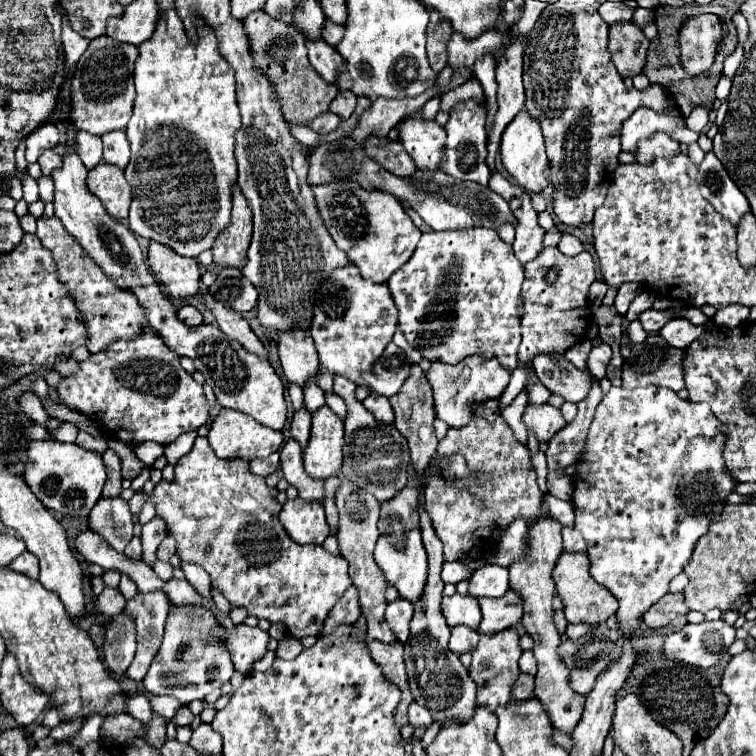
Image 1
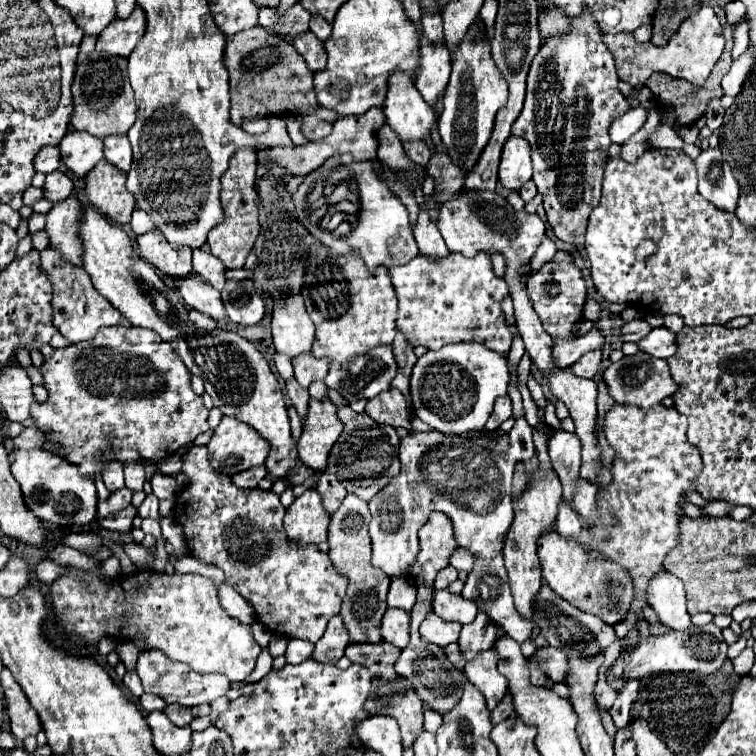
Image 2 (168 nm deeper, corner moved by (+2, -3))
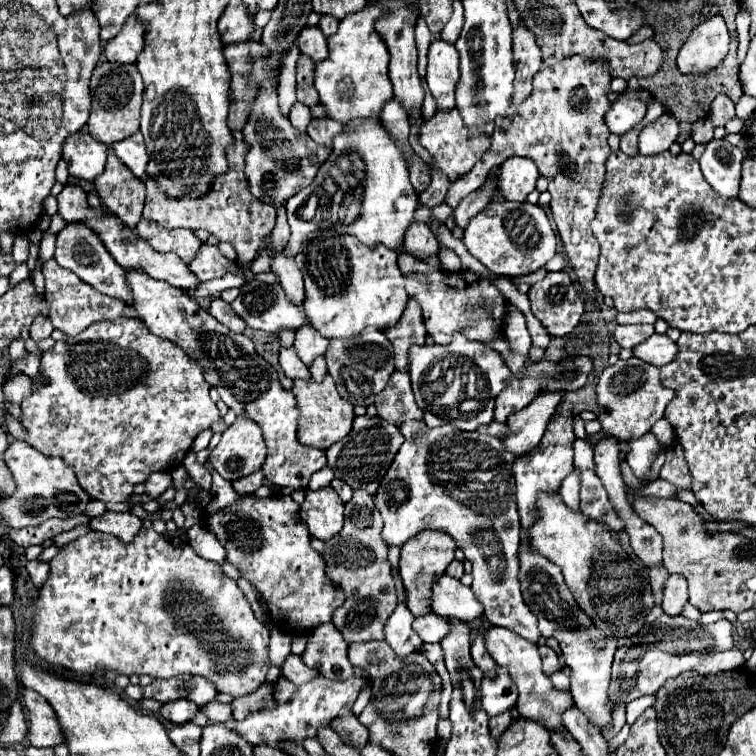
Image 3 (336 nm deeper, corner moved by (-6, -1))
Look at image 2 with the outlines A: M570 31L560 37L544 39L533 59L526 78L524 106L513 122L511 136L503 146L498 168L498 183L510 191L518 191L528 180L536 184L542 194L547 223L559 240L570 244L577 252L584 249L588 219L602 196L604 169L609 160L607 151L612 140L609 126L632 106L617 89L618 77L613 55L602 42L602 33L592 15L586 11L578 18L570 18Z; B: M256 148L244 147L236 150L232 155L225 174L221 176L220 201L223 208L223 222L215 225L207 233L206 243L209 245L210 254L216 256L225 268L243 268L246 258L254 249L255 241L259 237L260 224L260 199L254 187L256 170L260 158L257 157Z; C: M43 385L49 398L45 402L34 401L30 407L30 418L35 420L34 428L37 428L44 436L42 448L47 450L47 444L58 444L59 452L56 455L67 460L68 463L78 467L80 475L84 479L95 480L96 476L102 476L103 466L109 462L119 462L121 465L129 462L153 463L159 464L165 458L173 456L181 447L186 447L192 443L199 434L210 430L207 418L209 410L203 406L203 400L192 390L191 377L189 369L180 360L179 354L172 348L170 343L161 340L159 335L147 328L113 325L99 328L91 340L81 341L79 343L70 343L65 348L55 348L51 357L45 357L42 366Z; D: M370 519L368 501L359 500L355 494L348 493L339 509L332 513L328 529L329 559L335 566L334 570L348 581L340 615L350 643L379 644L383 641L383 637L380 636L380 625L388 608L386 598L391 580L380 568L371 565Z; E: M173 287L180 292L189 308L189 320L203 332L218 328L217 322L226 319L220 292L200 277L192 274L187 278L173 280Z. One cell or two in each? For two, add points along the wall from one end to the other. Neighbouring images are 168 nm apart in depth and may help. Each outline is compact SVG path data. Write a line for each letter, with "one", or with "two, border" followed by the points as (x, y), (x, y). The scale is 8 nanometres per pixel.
A: two, border (511, 135), (523, 138), (529, 144), (532, 178)
B: one
C: one
D: one
E: two, border (189, 309), (196, 309), (210, 315), (217, 321)

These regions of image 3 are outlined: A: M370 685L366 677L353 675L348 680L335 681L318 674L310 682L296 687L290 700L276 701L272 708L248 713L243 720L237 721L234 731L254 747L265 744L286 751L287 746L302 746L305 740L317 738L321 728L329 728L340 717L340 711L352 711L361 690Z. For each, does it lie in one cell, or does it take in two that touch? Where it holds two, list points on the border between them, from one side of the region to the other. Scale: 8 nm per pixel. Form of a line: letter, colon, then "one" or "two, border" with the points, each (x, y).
A: one

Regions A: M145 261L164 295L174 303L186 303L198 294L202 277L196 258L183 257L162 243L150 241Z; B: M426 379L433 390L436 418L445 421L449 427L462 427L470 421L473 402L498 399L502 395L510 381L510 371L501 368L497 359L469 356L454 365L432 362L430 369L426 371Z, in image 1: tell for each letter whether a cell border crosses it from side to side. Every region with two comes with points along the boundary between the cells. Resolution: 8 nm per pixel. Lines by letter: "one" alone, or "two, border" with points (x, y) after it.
A: one
B: one

